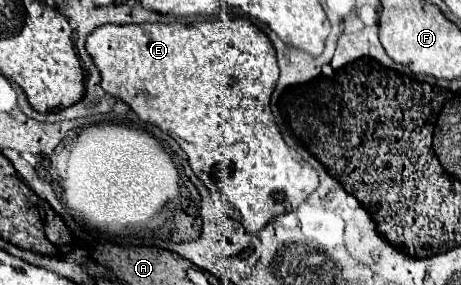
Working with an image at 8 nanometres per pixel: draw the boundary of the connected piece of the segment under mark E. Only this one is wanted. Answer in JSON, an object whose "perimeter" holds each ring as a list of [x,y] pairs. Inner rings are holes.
{"perimeter":[[[228,17],[225,19],[201,20],[201,22],[195,22],[195,26],[187,26],[187,24],[181,24],[181,22],[171,22],[171,24],[163,24],[163,22],[153,22],[151,24],[151,22],[145,22],[145,24],[125,24],[125,26],[105,24],[105,26],[95,28],[87,36],[85,48],[93,56],[93,62],[95,62],[95,66],[101,72],[101,86],[103,86],[103,90],[107,94],[111,94],[111,96],[127,102],[137,112],[137,116],[141,120],[151,122],[151,124],[159,126],[163,132],[171,134],[173,138],[189,144],[189,148],[185,148],[183,152],[187,154],[191,170],[197,174],[197,178],[213,194],[217,192],[223,198],[227,214],[231,218],[239,220],[245,226],[247,232],[259,232],[267,224],[267,220],[273,220],[277,214],[295,210],[319,186],[317,172],[311,168],[309,162],[305,162],[293,148],[289,148],[285,144],[285,140],[283,140],[283,136],[279,132],[279,126],[275,124],[275,118],[273,118],[273,112],[271,112],[271,106],[269,106],[269,98],[271,98],[271,94],[275,90],[275,84],[277,84],[277,78],[279,78],[279,66],[277,66],[277,58],[275,58],[275,48],[271,44],[271,40],[265,36],[265,32],[261,32],[247,18]]]}

